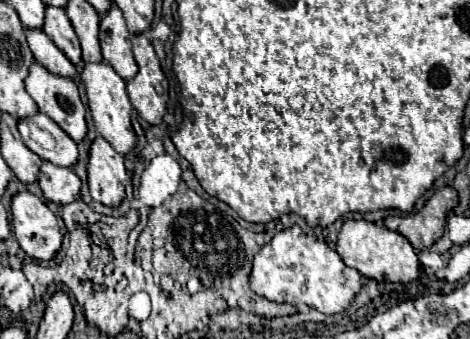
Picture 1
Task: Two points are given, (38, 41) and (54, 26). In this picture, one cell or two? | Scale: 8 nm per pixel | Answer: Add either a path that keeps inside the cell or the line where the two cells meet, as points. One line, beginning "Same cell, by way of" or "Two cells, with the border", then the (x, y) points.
Two cells, with the border (42, 29), (44, 34), (64, 53), (64, 56), (67, 56), (68, 60), (75, 65)

